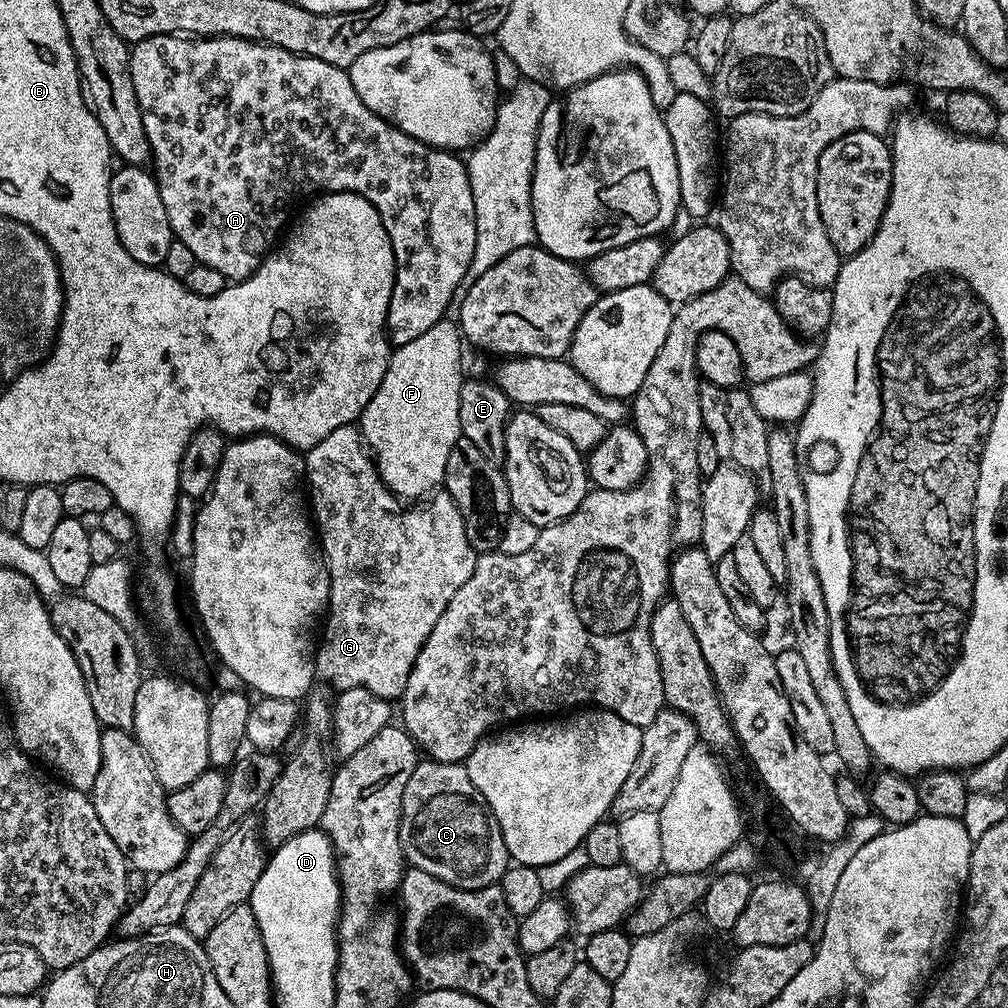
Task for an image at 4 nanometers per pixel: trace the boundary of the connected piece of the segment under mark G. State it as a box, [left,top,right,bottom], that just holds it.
[303,424,478,701]

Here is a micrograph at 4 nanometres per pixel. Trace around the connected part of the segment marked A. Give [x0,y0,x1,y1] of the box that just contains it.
[128,34,476,346]

